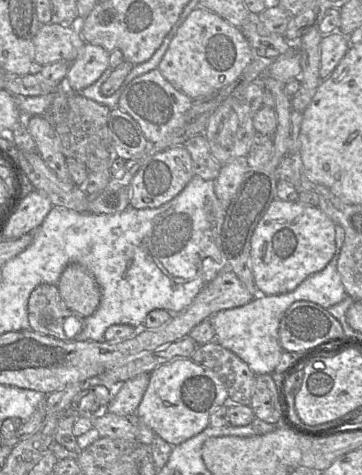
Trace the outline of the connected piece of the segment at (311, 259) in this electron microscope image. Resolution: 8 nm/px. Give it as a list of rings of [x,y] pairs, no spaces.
[[[275,199],[258,223],[251,238],[251,268],[258,295],[279,295],[295,290],[304,280],[322,271],[336,250],[336,223],[319,207]]]

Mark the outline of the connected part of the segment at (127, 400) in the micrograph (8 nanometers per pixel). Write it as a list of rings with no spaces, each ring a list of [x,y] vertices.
[[[142,373],[122,383],[113,391],[113,397],[104,410],[125,417],[134,415],[147,389],[149,380],[150,374]]]

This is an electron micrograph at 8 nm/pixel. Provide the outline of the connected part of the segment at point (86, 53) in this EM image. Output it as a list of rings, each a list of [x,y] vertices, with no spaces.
[[[85,43],[78,57],[69,65],[65,77],[65,87],[77,92],[95,83],[109,67],[109,54],[110,52],[102,46]]]

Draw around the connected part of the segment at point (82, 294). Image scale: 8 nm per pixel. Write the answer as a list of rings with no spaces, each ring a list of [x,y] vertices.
[[[79,264],[65,268],[57,287],[67,307],[83,318],[91,316],[100,304],[101,292],[95,278]]]

